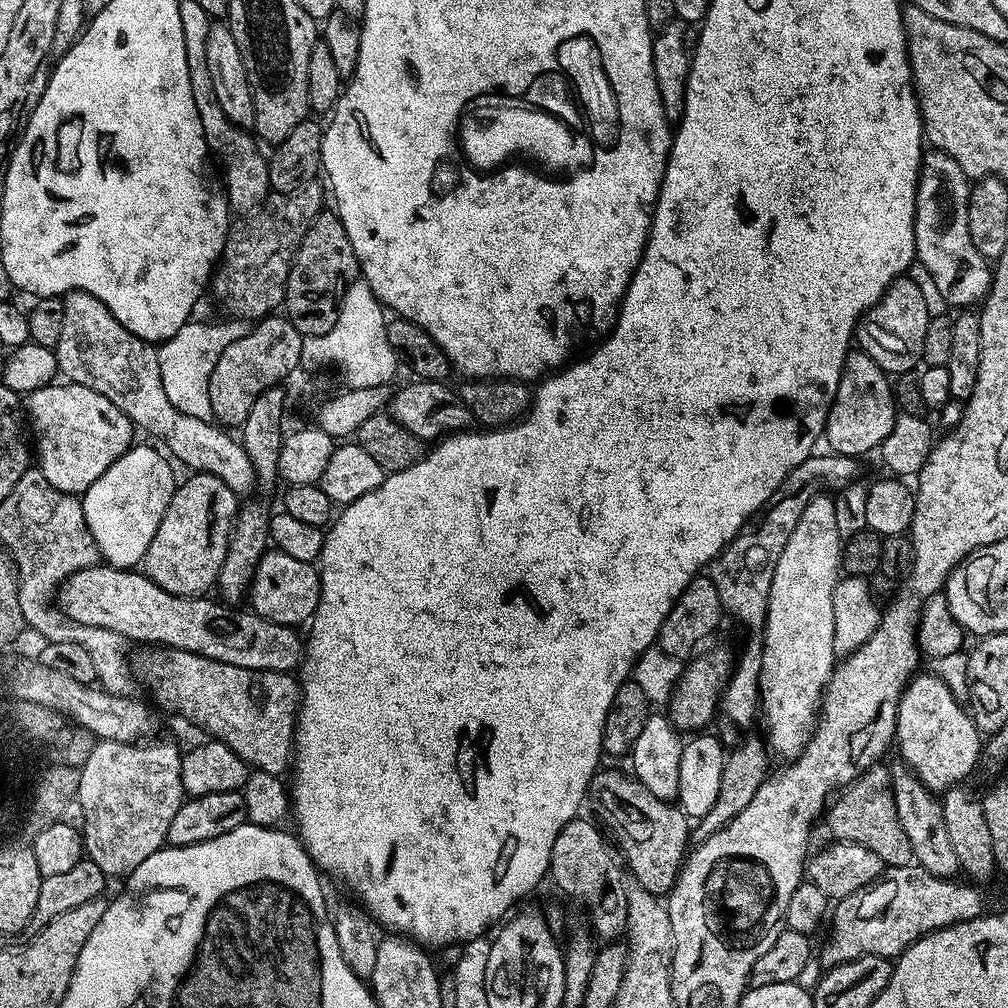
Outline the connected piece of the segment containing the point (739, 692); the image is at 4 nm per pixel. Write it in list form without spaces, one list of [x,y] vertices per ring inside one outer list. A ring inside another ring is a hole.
[[[813,454],[808,456],[797,468],[790,470],[788,477],[780,483],[778,490],[774,490],[774,494],[764,503],[764,507],[744,525],[740,533],[716,555],[715,560],[706,569],[706,575],[714,582],[714,590],[718,590],[718,598],[723,611],[727,615],[729,612],[752,635],[745,638],[744,649],[741,650],[740,656],[738,652],[738,655],[735,657],[732,673],[729,674],[728,680],[724,684],[724,691],[720,693],[718,716],[719,719],[724,719],[728,724],[724,724],[718,729],[718,735],[721,744],[725,746],[739,744],[742,739],[740,728],[748,728],[755,720],[756,723],[758,720],[758,713],[760,712],[762,650],[764,649],[764,641],[760,635],[763,633],[764,623],[768,617],[768,599],[770,598],[770,582],[774,578],[774,566],[778,566],[778,558],[782,558],[782,550],[786,550],[786,542],[790,542],[790,534],[794,534],[794,526],[798,526],[798,518],[802,518],[802,510],[806,510],[806,506],[811,502],[812,498],[819,495],[820,488],[818,488],[817,482],[821,474],[828,476],[828,484],[832,487],[832,490],[842,489],[857,479],[857,457],[827,455],[819,456],[819,454]]]

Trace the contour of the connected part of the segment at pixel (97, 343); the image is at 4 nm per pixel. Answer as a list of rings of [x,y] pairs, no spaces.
[[[70,292],[63,301],[62,336],[58,338],[54,351],[59,375],[65,381],[98,390],[98,394],[110,398],[110,402],[114,402],[114,406],[118,406],[137,429],[145,428],[150,435],[164,440],[163,447],[177,461],[180,459],[186,467],[192,468],[188,470],[193,473],[214,474],[237,496],[255,489],[253,464],[239,439],[219,432],[224,430],[215,423],[182,414],[168,401],[156,357],[157,349],[149,341],[130,334],[130,330],[110,314],[107,306],[90,294]]]

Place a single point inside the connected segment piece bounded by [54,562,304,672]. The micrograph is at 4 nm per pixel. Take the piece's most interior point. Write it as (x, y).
(128, 602)

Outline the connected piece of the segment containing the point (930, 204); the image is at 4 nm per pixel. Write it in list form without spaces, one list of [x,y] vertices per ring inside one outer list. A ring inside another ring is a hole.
[[[939,150],[925,151],[914,210],[916,260],[933,276],[938,292],[956,310],[968,310],[979,305],[991,290],[994,275],[989,261],[984,260],[982,254],[974,250],[974,242],[970,242],[969,191],[968,175],[954,158],[950,158],[950,154]]]

